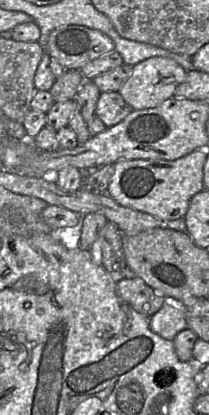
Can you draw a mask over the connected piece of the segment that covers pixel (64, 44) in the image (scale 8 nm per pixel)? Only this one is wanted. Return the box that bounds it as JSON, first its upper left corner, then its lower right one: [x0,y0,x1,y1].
[45,24,114,69]

